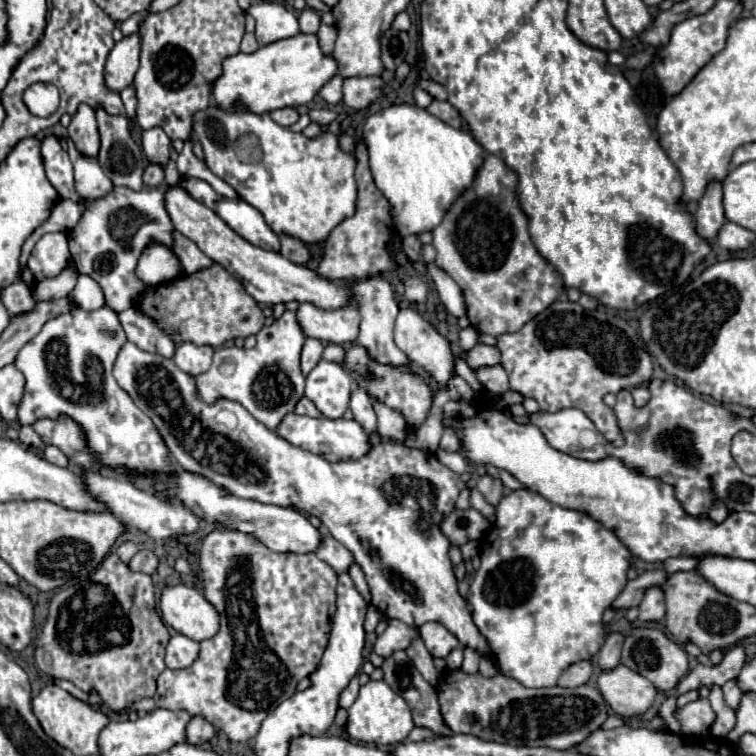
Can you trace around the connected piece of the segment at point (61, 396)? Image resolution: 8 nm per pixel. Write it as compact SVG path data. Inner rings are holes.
M76 307L68 315L50 319L42 327L42 331L20 349L14 361L26 377L18 421L20 425L32 425L40 417L56 417L58 413L64 413L84 427L88 437L88 451L100 455L102 461L114 471L122 475L126 475L126 469L132 469L132 473L172 473L174 463L168 457L168 449L162 437L156 433L156 427L112 377L112 363L116 361L116 355L124 343L124 329L118 321L116 311L112 311L110 307L102 307L98 311L84 311Z

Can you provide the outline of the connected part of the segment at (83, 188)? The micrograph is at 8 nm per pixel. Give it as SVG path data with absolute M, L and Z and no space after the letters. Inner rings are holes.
M66 137L68 143L68 155L70 161L74 165L74 181L76 181L76 191L82 197L102 197L104 193L108 193L108 189L112 189L112 181L104 175L104 171L100 169L96 159L88 159L82 153L76 151L74 143L70 141L70 137Z

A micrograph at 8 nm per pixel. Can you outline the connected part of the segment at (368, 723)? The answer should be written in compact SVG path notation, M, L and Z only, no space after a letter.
M368 681L366 685L362 685L356 701L348 709L346 731L352 739L362 743L376 743L378 747L396 745L402 743L412 729L414 729L414 721L410 707L384 681Z

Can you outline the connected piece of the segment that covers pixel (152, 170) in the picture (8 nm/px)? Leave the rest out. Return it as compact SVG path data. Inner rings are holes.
M148 165L144 171L144 187L158 187L164 183L164 169L160 165Z

